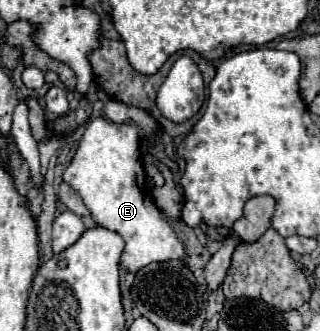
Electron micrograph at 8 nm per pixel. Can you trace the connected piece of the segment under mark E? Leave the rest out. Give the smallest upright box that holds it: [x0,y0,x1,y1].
[64,117,184,271]

